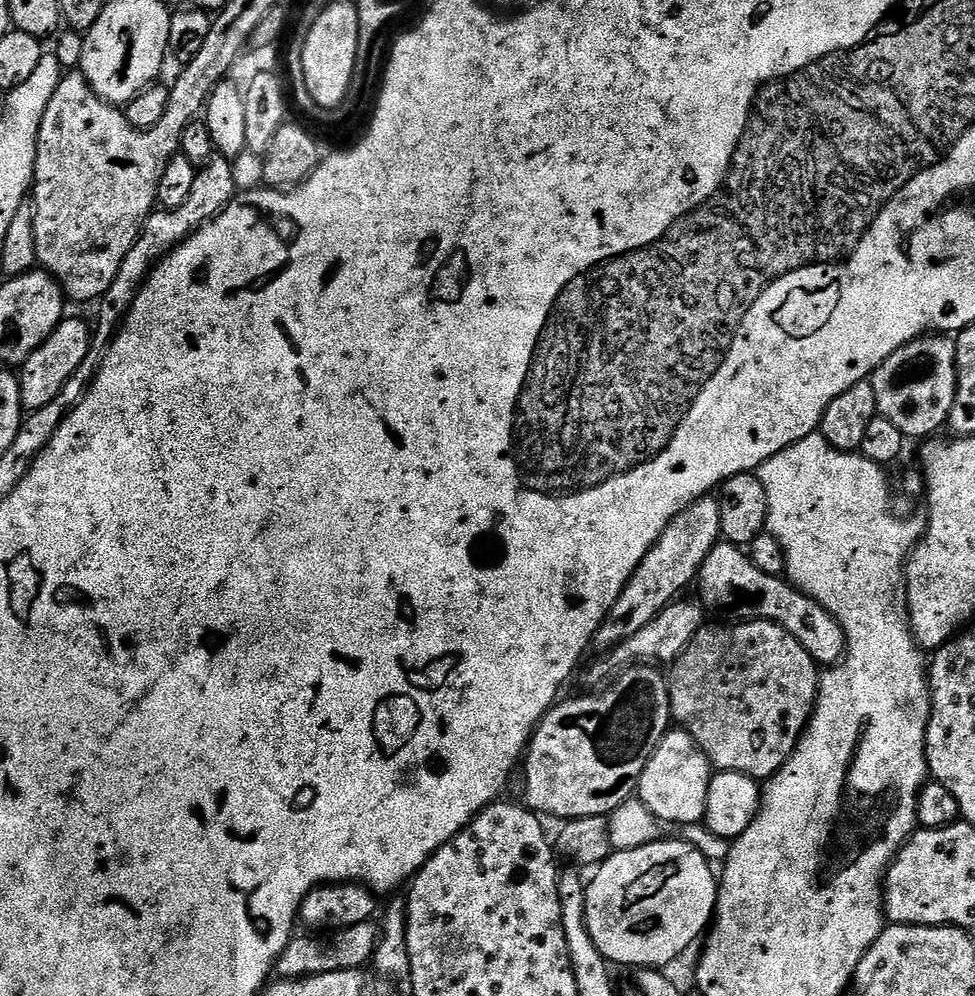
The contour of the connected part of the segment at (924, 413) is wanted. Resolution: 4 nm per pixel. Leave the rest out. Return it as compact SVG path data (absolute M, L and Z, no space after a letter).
M929 334L912 340L906 346L902 346L882 366L876 369L870 383L874 386L876 394L876 411L881 416L890 418L898 430L902 430L905 437L928 436L941 427L947 425L948 415L954 406L956 397L956 341L944 334Z

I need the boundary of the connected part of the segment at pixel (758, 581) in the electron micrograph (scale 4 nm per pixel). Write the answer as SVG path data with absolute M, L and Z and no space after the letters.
M722 540L716 544L714 550L707 555L702 570L696 579L699 599L707 609L720 610L722 612L736 612L739 619L760 619L774 621L781 624L788 633L794 634L798 642L802 642L804 649L810 654L810 658L816 660L820 666L835 666L843 661L848 647L848 638L845 636L842 626L831 616L816 600L797 588L794 584L787 582L783 577L766 574L754 566L751 557L737 544Z

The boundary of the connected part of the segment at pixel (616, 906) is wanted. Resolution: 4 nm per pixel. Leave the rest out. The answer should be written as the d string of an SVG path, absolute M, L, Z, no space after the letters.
M659 838L652 844L638 846L637 849L613 851L607 861L595 869L596 877L589 879L586 884L586 926L590 930L590 938L594 938L594 946L604 955L605 960L616 964L629 964L635 970L664 970L667 964L672 964L696 939L703 937L709 931L716 915L716 893L718 891L717 873L712 873L713 865L694 846L681 838L666 840Z

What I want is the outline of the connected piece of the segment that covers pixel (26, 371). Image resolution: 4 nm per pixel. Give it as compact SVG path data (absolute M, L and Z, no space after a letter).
M65 318L56 327L54 334L50 334L50 338L46 338L46 342L42 342L42 346L38 346L38 350L34 350L34 354L30 354L30 358L26 358L26 362L20 365L20 406L25 413L42 410L42 406L58 398L62 386L70 382L70 374L82 366L82 358L86 358L91 350L92 334L89 321L87 324L84 320Z

